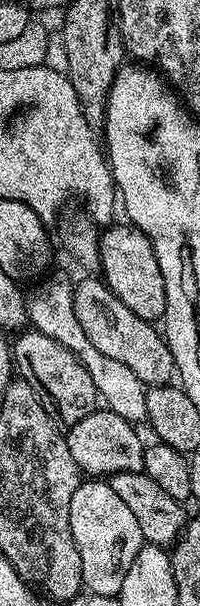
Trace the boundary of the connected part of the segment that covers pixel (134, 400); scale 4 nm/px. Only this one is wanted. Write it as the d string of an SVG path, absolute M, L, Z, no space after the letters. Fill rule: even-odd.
M42 277L32 287L34 290L28 291L25 299L28 325L34 330L43 332L43 336L51 336L51 340L61 342L73 352L73 355L83 364L83 368L91 372L91 380L95 380L100 401L111 412L115 412L115 416L123 416L123 420L134 424L144 423L147 412L145 383L139 380L139 376L135 376L135 372L131 372L131 368L127 368L127 364L119 364L119 360L111 360L111 356L103 356L103 352L99 352L99 348L95 348L95 344L87 340L87 332L83 332L83 327L79 324L79 316L75 316L74 283L68 282L65 278L49 277Z

